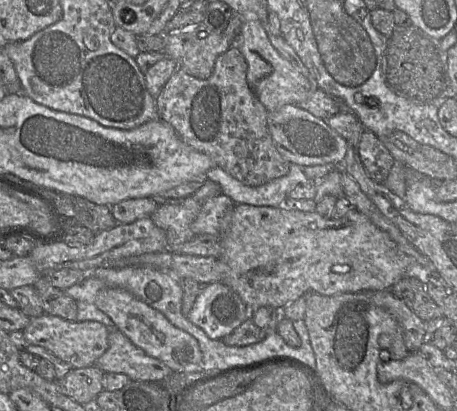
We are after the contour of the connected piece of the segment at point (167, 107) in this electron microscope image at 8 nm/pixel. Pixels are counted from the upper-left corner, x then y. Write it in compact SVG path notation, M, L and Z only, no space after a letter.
M237 47L215 62L208 79L198 79L181 68L156 97L160 118L169 123L190 147L208 155L216 167L247 186L260 186L283 177L291 163L282 157L268 129L268 111L247 83L247 63Z

